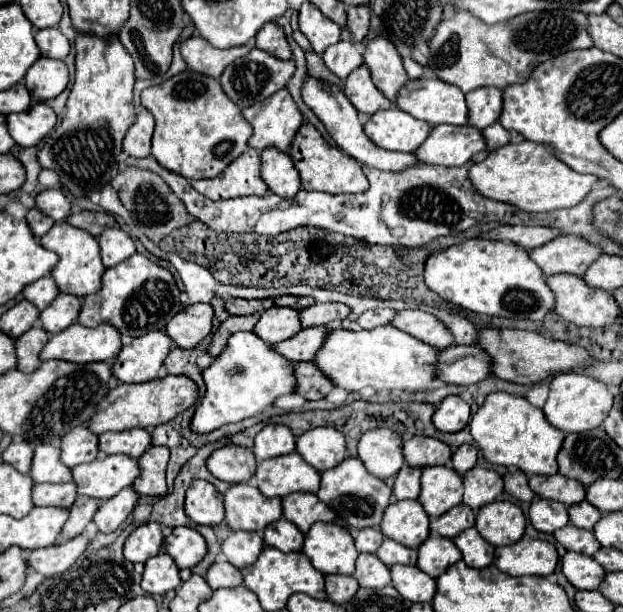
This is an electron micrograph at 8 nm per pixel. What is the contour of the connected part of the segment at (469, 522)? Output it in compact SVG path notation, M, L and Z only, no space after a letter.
M458 504L430 522L430 530L444 538L454 538L470 526L474 526L474 512L466 504Z

